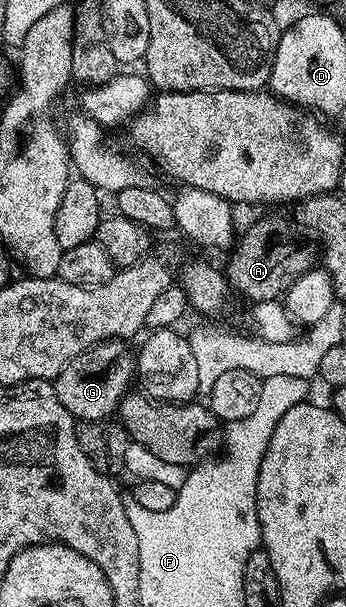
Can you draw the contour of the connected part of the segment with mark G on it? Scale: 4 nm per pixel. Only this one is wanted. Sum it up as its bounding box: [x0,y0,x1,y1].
[53,339,137,423]

